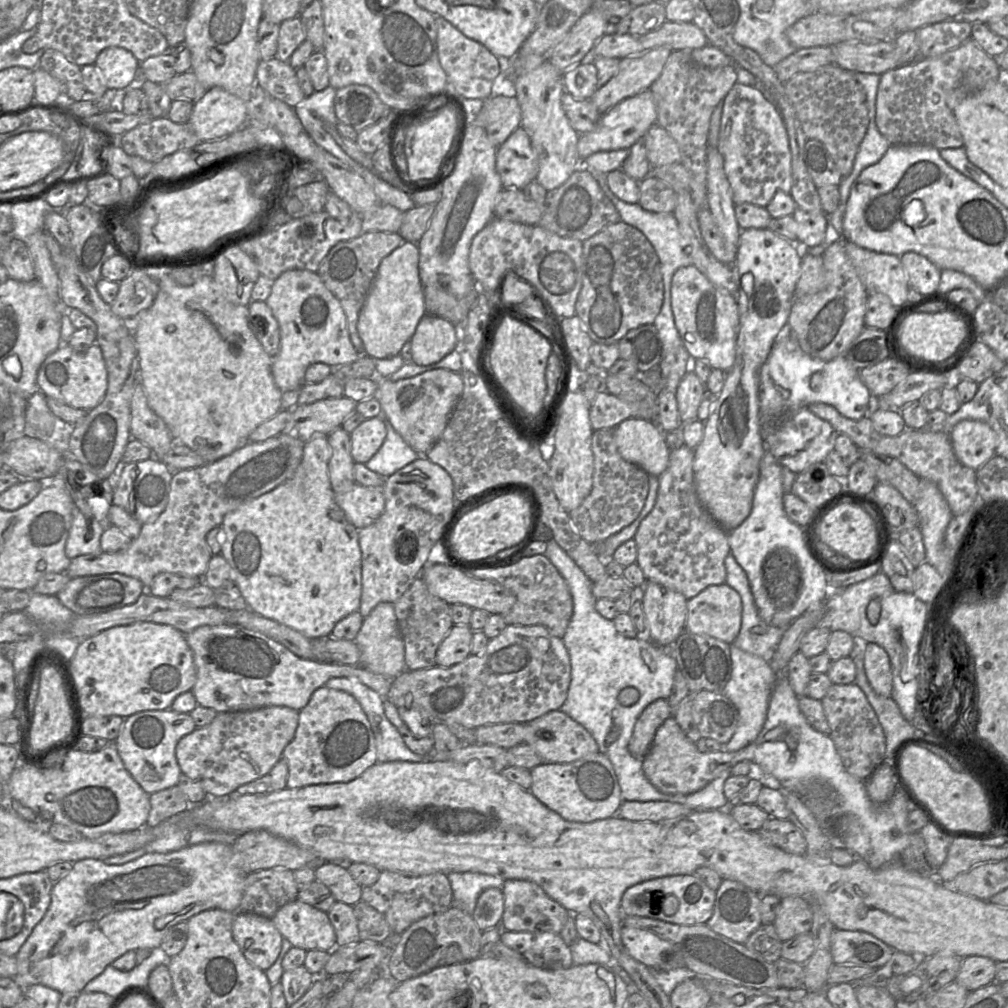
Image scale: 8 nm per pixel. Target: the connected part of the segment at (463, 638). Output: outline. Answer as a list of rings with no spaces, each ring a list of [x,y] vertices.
[[[453,625],[436,652],[436,666],[448,668],[471,654],[473,630],[469,625]]]

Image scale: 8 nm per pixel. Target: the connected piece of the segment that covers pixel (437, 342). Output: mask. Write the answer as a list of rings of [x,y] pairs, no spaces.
[[[426,312],[410,341],[411,362],[427,366],[439,362],[457,348],[459,330],[450,321]]]

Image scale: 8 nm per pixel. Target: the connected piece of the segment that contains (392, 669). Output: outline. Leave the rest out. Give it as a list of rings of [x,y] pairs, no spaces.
[[[381,602],[377,604],[363,619],[362,626],[354,641],[360,651],[359,665],[370,672],[392,680],[406,670],[404,642],[393,603]]]

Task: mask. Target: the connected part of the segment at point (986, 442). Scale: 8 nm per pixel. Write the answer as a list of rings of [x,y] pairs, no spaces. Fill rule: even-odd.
[[[960,421],[951,429],[949,437],[957,459],[974,470],[995,455],[997,436],[983,421]]]

